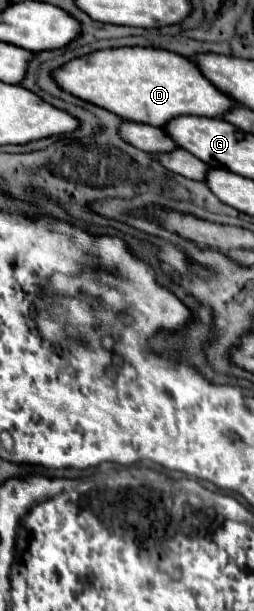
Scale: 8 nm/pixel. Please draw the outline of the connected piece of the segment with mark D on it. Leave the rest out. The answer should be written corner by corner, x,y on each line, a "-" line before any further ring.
158,48
96,50
54,68
52,78
62,90
84,102
114,112
122,120
158,128
162,128
170,118
182,114
220,118
220,114
234,106
232,98
208,84
202,72
196,72
196,64
192,60

